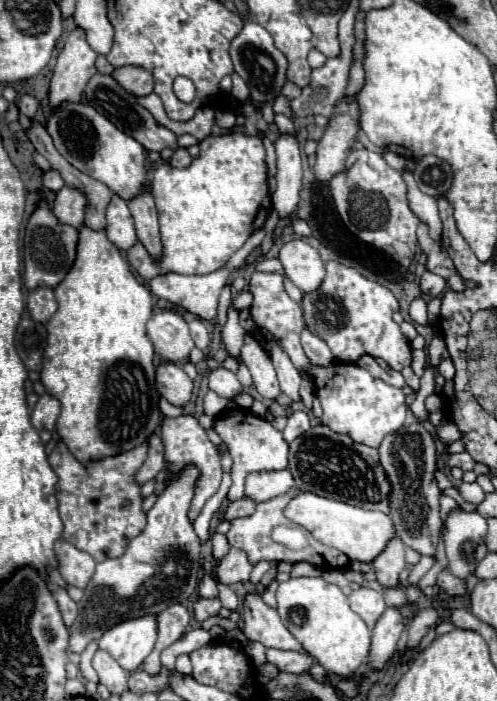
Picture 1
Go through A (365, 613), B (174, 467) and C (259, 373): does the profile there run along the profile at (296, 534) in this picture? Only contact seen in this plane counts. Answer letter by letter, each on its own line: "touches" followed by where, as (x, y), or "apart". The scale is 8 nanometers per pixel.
A: apart
B: apart
C: apart

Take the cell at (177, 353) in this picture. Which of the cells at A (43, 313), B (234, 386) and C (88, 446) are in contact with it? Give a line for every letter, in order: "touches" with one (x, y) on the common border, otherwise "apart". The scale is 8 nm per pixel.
A: apart
B: apart
C: touches (148, 337)

